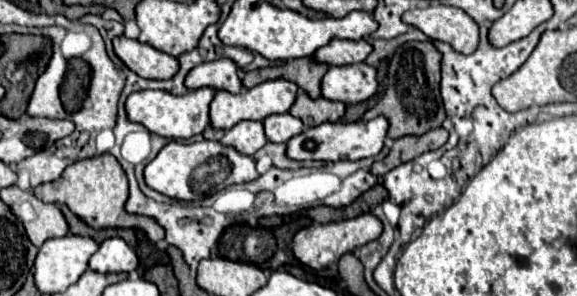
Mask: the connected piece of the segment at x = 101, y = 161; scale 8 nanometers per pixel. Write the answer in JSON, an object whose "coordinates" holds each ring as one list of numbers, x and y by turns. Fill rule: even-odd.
{"coordinates":[[110,153,76,161,62,173,58,181,38,185,34,189,34,195,46,203,66,203,72,213,76,213,82,221,86,221,94,229,134,227,134,229,144,229,148,239,154,243,164,239,164,229,156,223,156,219,146,217,146,215,130,215,124,209,126,199,128,199,128,177,122,165,116,161,116,157]]}

